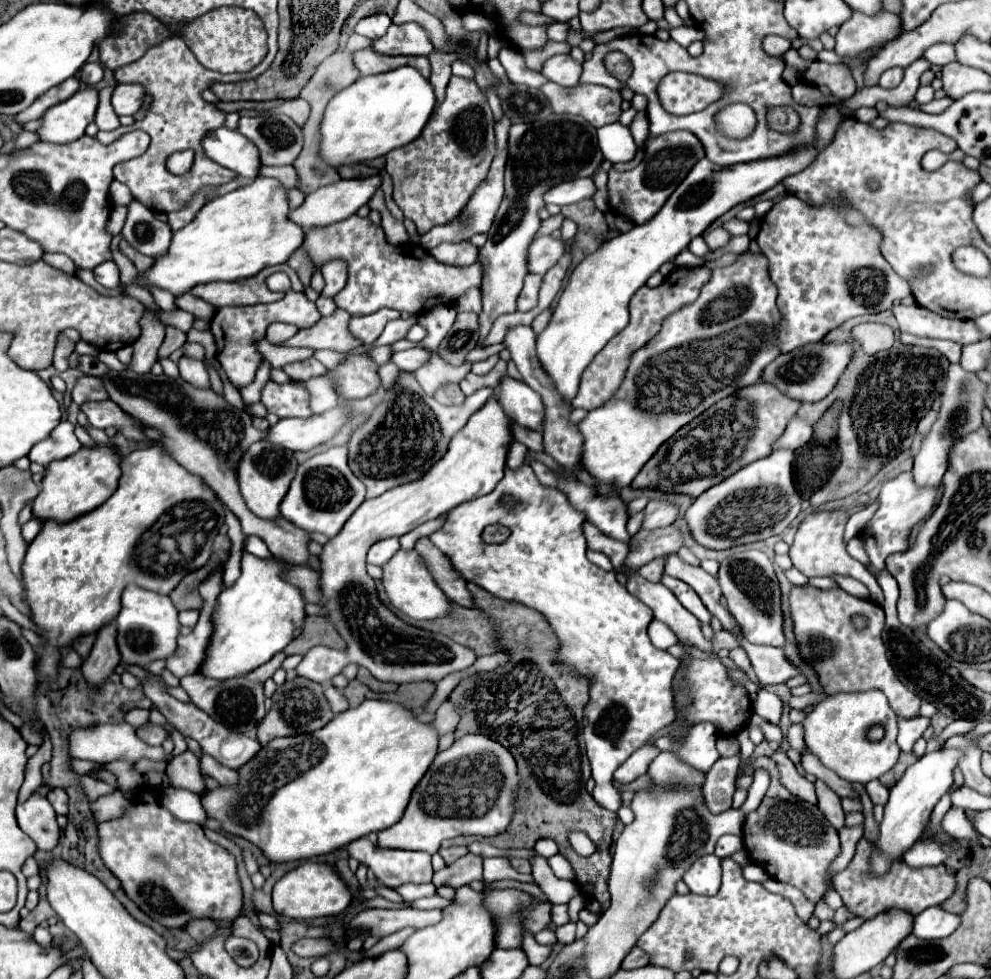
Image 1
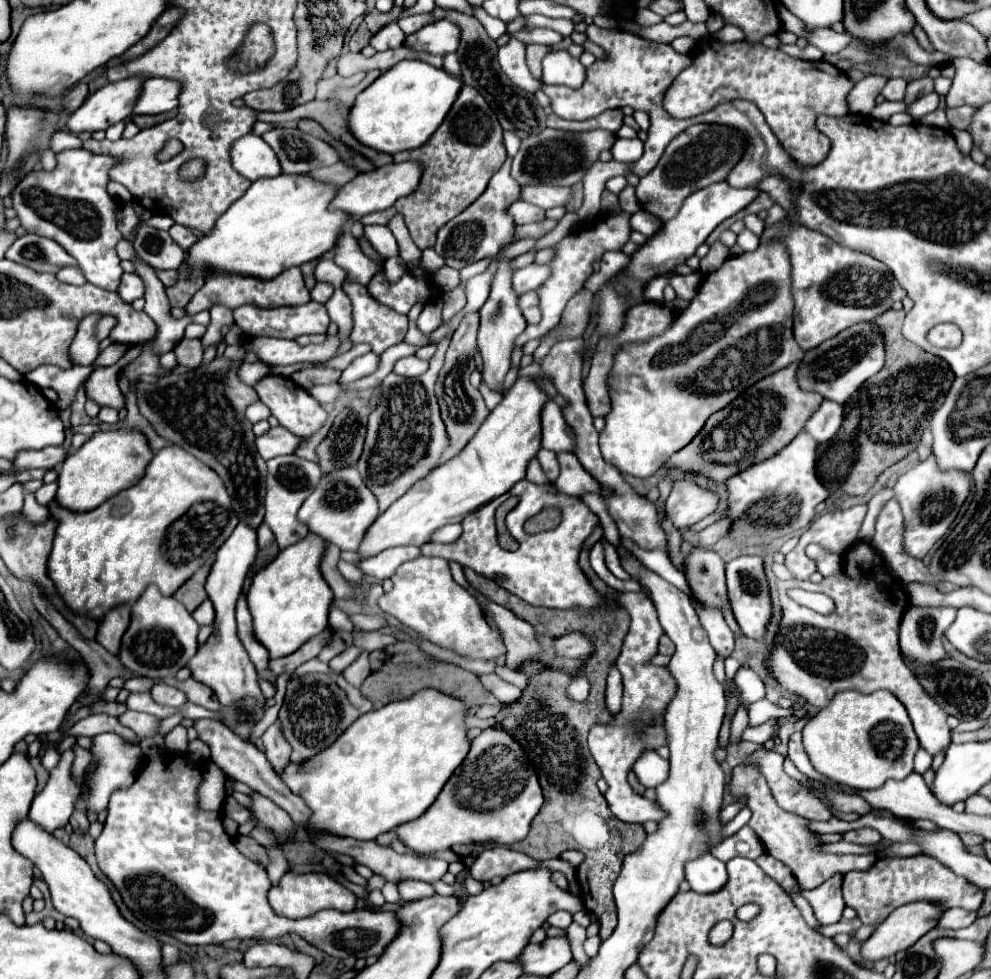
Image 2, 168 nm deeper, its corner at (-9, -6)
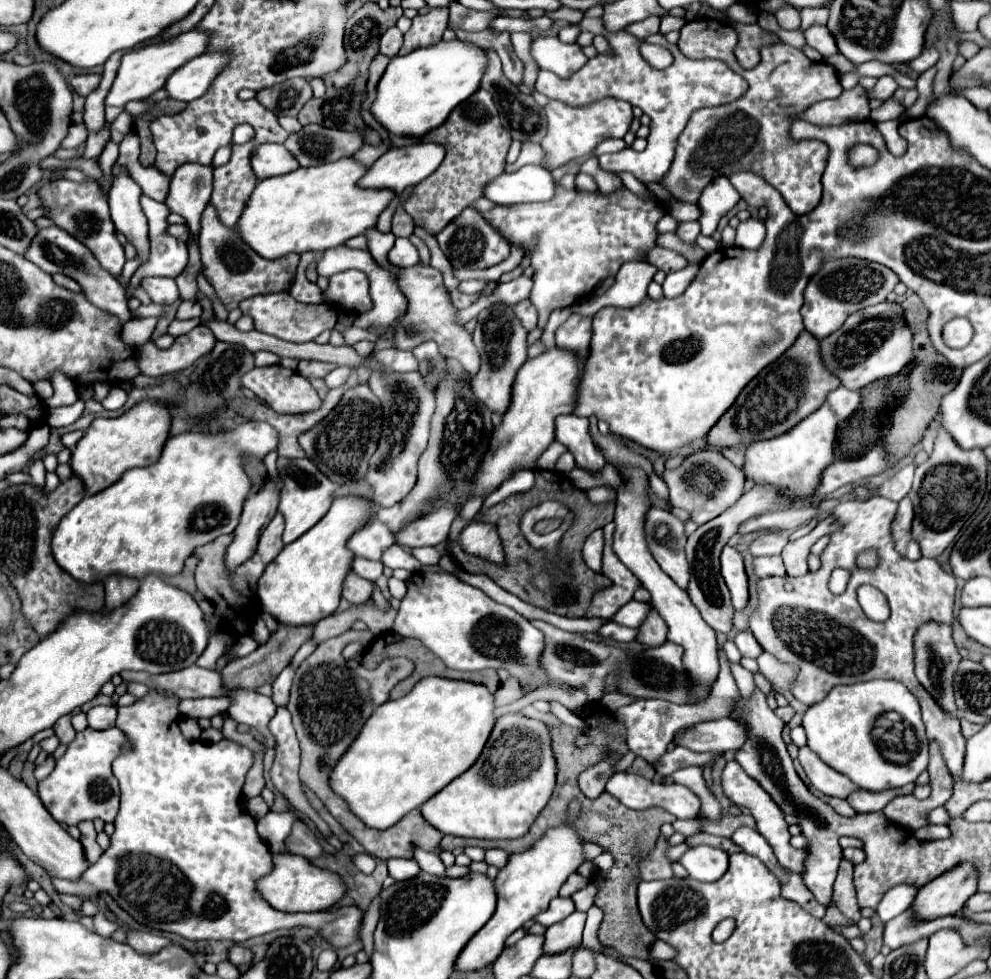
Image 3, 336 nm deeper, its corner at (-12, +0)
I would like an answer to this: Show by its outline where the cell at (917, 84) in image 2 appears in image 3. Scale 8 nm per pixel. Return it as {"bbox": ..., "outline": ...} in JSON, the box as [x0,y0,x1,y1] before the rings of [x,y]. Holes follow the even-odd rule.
{"bbox":[893,87,918,108],"outline":[[[899,87],[896,92],[894,93],[893,97],[902,101],[902,104],[905,108],[911,107],[918,98],[918,92],[916,88],[913,89],[904,89]]]}

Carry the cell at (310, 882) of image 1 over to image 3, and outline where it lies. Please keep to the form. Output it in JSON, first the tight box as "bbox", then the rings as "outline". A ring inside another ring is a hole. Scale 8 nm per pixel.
{"bbox":[258,855,346,911],"outline":[[[274,855],[274,869],[260,879],[258,889],[262,897],[278,911],[322,911],[336,905],[346,895],[346,883],[332,871],[312,865],[300,855]]]}

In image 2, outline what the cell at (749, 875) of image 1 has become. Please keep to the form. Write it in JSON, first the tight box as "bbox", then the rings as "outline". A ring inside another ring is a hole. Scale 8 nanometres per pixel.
{"bbox":[789,894,820,929],"outline":[[[789,894],[789,896],[792,898],[793,903],[799,908],[803,918],[810,927],[815,929],[816,927],[820,926],[811,905],[803,896],[795,894]]]}

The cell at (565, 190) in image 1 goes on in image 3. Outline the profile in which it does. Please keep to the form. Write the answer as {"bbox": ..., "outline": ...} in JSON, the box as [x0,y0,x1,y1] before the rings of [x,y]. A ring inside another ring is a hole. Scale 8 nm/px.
{"bbox":[484,165,554,205],"outline":[[[526,165],[514,173],[502,173],[484,189],[484,197],[498,205],[550,201],[554,197],[554,179],[540,165]]]}

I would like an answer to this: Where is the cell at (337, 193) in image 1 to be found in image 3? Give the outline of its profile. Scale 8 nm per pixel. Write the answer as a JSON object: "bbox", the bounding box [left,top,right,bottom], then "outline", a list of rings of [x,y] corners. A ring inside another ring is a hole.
{"bbox":[360,143,444,195],"outline":[[[414,143],[406,147],[390,147],[380,159],[374,161],[374,165],[366,171],[366,175],[360,179],[362,189],[390,189],[398,195],[404,193],[404,189],[418,185],[426,177],[430,177],[438,165],[444,159],[444,149],[442,145],[436,143]]]}

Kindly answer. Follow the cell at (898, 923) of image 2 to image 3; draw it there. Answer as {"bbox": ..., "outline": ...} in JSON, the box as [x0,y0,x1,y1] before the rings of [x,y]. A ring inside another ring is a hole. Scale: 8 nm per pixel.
{"bbox":[910,865,974,921],"outline":[[[956,865],[956,869],[950,869],[948,873],[944,873],[944,877],[936,877],[928,885],[920,887],[910,909],[920,921],[932,921],[962,911],[964,903],[974,893],[974,869],[970,865]]]}

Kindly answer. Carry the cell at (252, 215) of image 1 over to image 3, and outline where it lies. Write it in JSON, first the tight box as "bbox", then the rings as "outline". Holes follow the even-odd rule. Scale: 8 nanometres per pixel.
{"bbox":[236,157,394,261],"outline":[[[342,157],[334,163],[316,167],[298,167],[286,175],[266,177],[244,205],[244,213],[236,223],[240,239],[260,257],[274,261],[288,253],[322,253],[346,243],[350,237],[362,235],[376,225],[378,215],[390,203],[394,193],[366,191],[356,181],[366,173],[366,167],[352,157]]]}

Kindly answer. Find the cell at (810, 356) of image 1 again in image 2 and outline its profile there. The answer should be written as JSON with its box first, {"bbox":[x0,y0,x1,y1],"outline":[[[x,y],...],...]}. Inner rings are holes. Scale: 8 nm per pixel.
{"bbox":[797,319,885,403],"outline":[[[873,319],[873,321],[857,323],[855,327],[847,327],[833,339],[807,351],[799,365],[797,381],[803,391],[815,391],[821,393],[825,399],[845,403],[865,383],[865,379],[881,371],[883,363],[885,363],[883,329]]]}

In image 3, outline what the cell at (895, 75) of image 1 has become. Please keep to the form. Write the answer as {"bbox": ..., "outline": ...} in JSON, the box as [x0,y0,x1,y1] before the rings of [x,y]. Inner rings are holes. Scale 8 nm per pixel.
{"bbox":[868,77,898,99],"outline":[[[880,77],[878,79],[878,83],[874,85],[874,89],[872,91],[868,91],[868,95],[870,97],[878,97],[878,99],[888,99],[888,97],[892,97],[894,95],[894,91],[898,89],[898,83],[894,81],[894,77]]]}

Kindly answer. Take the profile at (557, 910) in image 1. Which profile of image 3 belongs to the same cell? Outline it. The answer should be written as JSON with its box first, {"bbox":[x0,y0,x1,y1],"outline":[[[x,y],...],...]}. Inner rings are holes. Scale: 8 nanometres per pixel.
{"bbox":[534,897,576,927],"outline":[[[556,897],[556,899],[550,903],[550,907],[548,907],[544,913],[540,913],[534,921],[536,921],[536,923],[542,923],[542,925],[546,925],[546,927],[550,927],[550,925],[554,925],[554,923],[566,919],[574,909],[576,909],[576,907],[574,907],[574,901],[572,901],[570,897]]]}

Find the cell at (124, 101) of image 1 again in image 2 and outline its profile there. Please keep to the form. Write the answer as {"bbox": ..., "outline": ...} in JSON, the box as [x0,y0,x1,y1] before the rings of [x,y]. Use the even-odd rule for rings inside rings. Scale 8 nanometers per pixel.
{"bbox":[133,79,181,115],"outline":[[[147,79],[141,97],[133,109],[135,115],[157,115],[177,107],[177,95],[181,93],[181,83],[171,79]]]}

